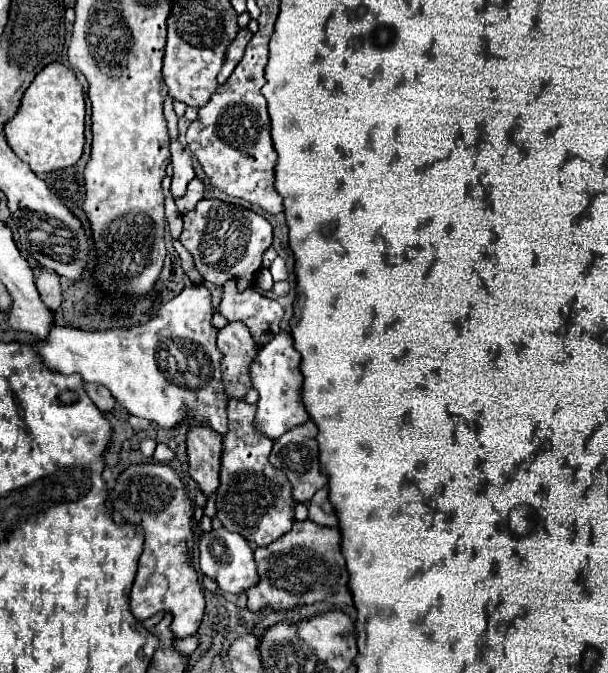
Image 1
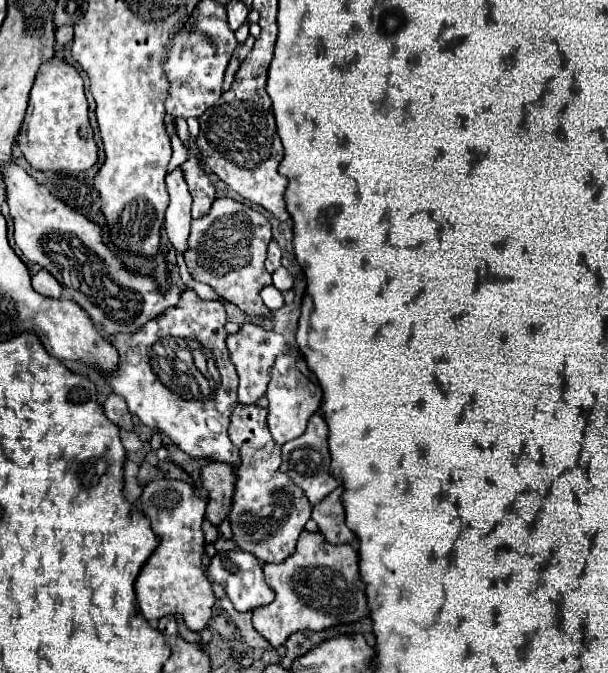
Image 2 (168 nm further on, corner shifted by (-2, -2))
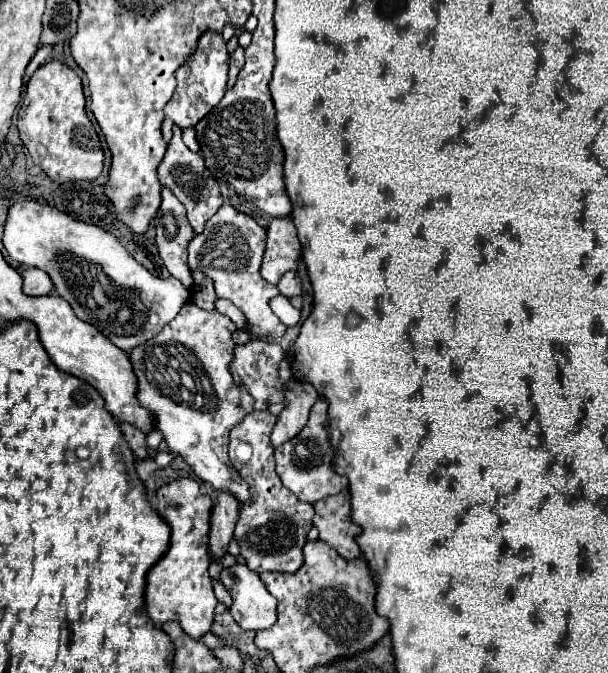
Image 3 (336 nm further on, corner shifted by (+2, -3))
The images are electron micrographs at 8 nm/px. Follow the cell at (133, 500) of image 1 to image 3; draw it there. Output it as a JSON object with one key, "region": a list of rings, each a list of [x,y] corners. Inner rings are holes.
{"region":[[[177,479],[157,491],[157,513],[163,515],[163,519],[171,525],[171,545],[167,555],[147,575],[145,607],[155,625],[177,621],[193,639],[201,639],[205,633],[211,631],[211,623],[215,617],[213,611],[217,605],[213,583],[207,573],[207,567],[211,563],[211,509],[213,499],[205,491],[201,491],[201,485],[193,479]]]}

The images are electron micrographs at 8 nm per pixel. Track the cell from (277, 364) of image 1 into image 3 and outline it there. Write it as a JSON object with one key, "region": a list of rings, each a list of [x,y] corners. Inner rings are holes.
{"region":[[[303,385],[303,389],[285,389],[285,409],[279,413],[275,429],[271,433],[271,441],[273,447],[283,445],[285,441],[293,439],[307,423],[309,419],[309,409],[311,405],[317,401],[317,391],[309,385],[309,393],[307,387]]]}

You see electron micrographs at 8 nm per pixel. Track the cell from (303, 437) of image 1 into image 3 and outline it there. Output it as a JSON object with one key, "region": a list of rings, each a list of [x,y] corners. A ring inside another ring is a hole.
{"region":[[[323,397],[317,399],[317,403],[311,407],[311,415],[307,425],[301,429],[301,433],[281,447],[275,449],[275,459],[277,459],[277,473],[287,489],[291,489],[297,499],[305,503],[317,503],[323,497],[337,495],[347,489],[349,481],[345,475],[335,473],[333,461],[335,461],[335,449],[329,441],[329,433],[325,429],[327,423],[327,401]]]}

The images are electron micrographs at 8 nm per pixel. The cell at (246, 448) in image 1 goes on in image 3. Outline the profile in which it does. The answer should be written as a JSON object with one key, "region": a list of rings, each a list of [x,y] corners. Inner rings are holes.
{"region":[[[253,411],[233,431],[229,441],[229,459],[237,473],[249,483],[253,495],[251,503],[241,505],[241,517],[235,527],[235,539],[241,555],[251,571],[293,573],[303,563],[303,545],[313,527],[313,505],[301,503],[287,487],[283,487],[275,471],[275,449],[271,445],[271,431],[277,417],[269,411]]]}

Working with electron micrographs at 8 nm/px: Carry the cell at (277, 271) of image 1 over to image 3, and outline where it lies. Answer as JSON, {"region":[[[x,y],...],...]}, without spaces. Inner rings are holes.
{"region":[[[289,271],[281,277],[279,281],[279,291],[281,295],[285,297],[295,297],[295,295],[301,295],[301,277],[295,273],[295,271]]]}

